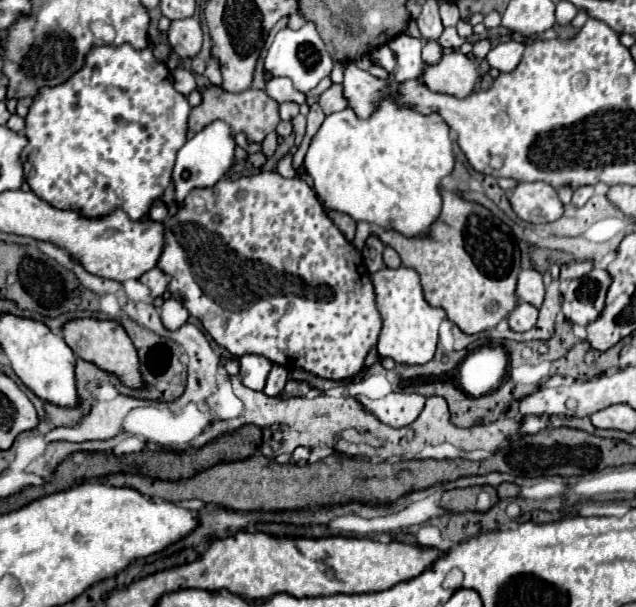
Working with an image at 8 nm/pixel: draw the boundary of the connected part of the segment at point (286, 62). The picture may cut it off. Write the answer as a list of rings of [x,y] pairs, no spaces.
[[[306,22],[302,28],[292,30],[292,28],[284,28],[276,34],[266,62],[264,62],[266,70],[276,76],[276,78],[290,78],[294,88],[308,94],[310,90],[314,90],[318,86],[318,82],[326,76],[330,76],[332,68],[334,68],[334,60],[326,50],[324,40],[320,38],[320,34],[316,32],[316,26],[312,22]]]

